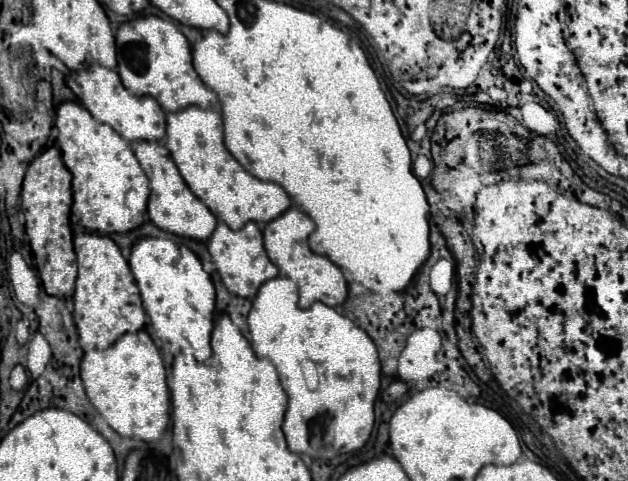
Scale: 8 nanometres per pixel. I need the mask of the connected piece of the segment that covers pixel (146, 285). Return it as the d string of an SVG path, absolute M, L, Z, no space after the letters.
M144 236L132 246L128 264L140 286L148 322L156 334L180 350L192 350L200 360L208 358L214 316L214 286L210 276L204 272L200 258L188 246L172 238Z

